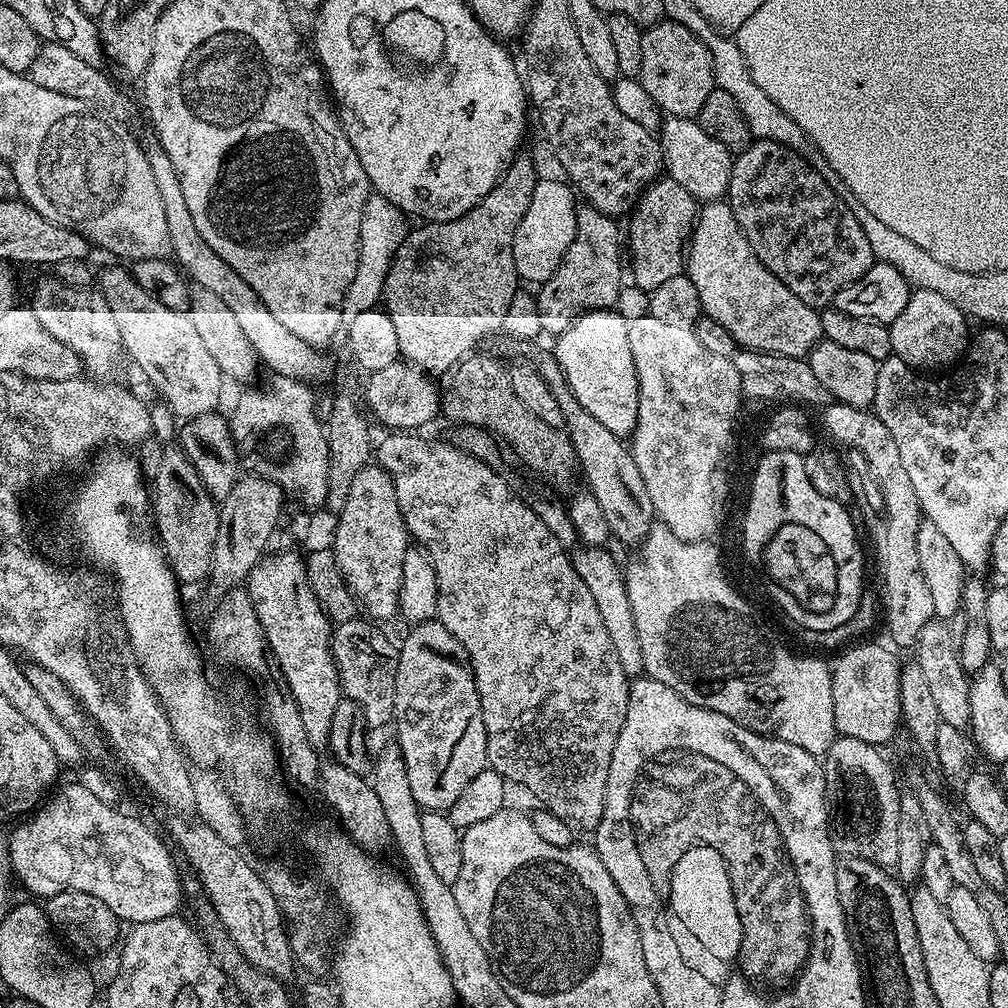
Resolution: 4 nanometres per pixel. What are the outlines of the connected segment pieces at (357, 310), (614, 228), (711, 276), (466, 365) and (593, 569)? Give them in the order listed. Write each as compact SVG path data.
M369 195L366 206L362 210L358 270L354 274L354 282L350 282L344 295L345 321L354 318L354 314L362 314L362 310L370 310L381 303L386 274L390 270L394 254L398 250L398 246L402 246L404 237L410 231L410 224L407 222L409 223L405 213L401 212L398 206L394 206L381 196Z
M591 206L577 207L576 233L574 234L574 242L570 242L570 250L566 250L566 254L562 258L562 262L558 266L558 270L554 270L552 277L550 277L546 283L539 285L538 291L535 293L536 305L538 306L538 319L542 322L544 332L547 333L547 335L550 334L549 337L555 338L562 335L562 333L564 333L564 331L566 331L567 328L573 324L576 319L578 319L578 317L584 315L585 312L603 312L611 309L613 305L615 305L616 293L618 291L618 283L616 284L616 279L618 279L620 276L620 256L622 260L622 228L621 225L619 228L619 226L616 224L619 223L617 223L613 217L602 214L596 208Z
M723 199L699 209L686 249L686 275L701 298L701 313L734 334L737 345L783 356L807 357L822 339L820 312L794 294L754 254L734 210Z
M473 354L467 358L461 359L455 365L454 371L451 373L452 381L445 387L442 392L442 412L446 417L456 423L456 426L467 426L470 428L483 428L485 432L489 432L501 445L509 444L512 452L541 480L544 484L549 484L552 488L564 492L572 484L572 479L577 479L578 465L576 463L576 455L574 454L574 446L570 442L568 433L563 428L555 428L554 426L546 426L546 422L542 422L542 418L538 418L534 414L530 414L530 410L526 410L526 406L522 406L518 394L514 394L514 386L510 386L510 378L508 377L508 368L500 360L495 360L492 356L480 356L481 354Z
M607 547L579 549L581 552L571 553L574 570L586 582L586 590L590 590L594 602L598 606L598 615L606 625L606 634L610 634L610 642L614 642L614 654L618 654L618 662L622 662L622 670L630 678L640 678L645 675L642 662L642 646L638 643L638 630L634 626L634 610L630 610L630 598L624 585L624 575L621 569L616 569L616 562Z

